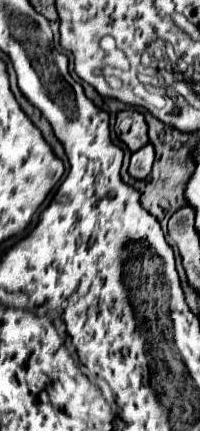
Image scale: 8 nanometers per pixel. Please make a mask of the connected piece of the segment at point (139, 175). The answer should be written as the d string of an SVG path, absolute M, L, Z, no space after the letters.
M148 143L142 149L138 149L136 153L132 153L128 171L134 179L144 179L144 177L150 175L152 165L154 165L154 145Z

